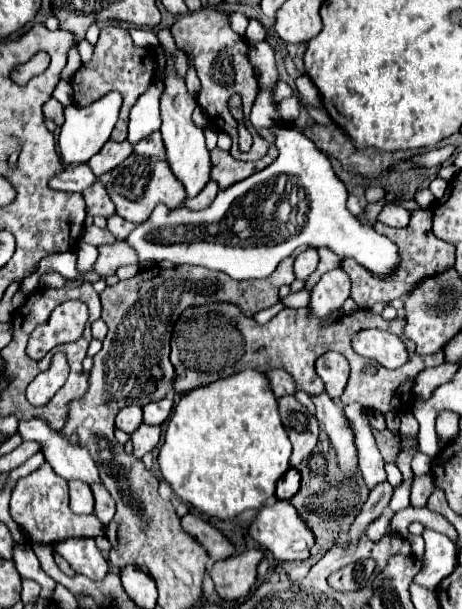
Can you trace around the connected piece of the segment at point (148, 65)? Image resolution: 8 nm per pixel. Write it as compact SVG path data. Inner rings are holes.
M105 26L101 30L101 36L95 44L95 52L93 58L83 64L71 78L71 86L73 86L73 104L75 106L89 106L95 100L99 100L101 96L105 96L111 90L121 92L123 96L123 106L121 106L121 114L119 114L119 122L113 128L111 140L113 142L121 142L127 140L127 122L129 122L129 110L131 106L137 102L137 98L147 92L147 88L153 82L153 74L155 74L155 52L149 48L139 48L133 44L127 28L123 26Z

